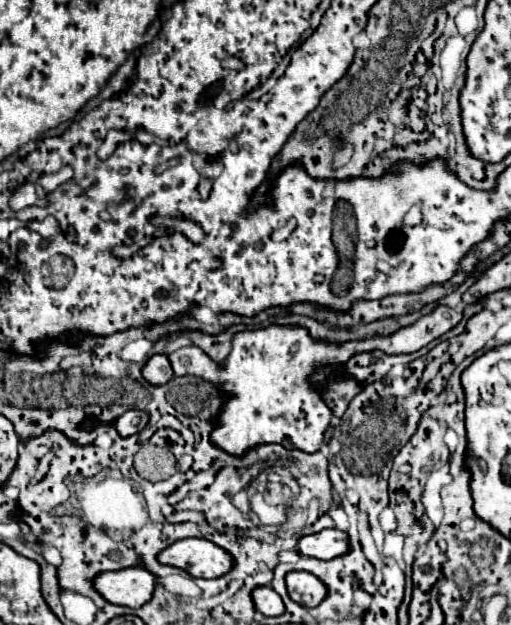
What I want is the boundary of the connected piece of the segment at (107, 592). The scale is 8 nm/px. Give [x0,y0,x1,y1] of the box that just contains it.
[93,567,155,607]

